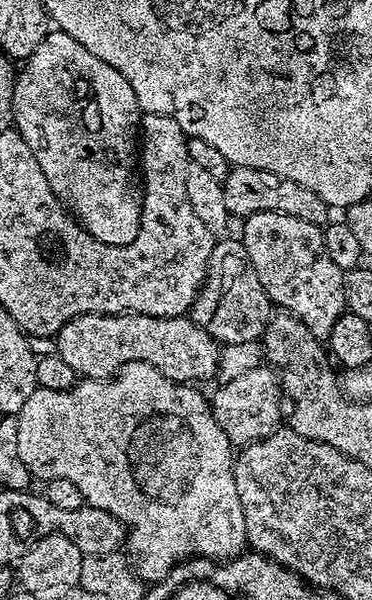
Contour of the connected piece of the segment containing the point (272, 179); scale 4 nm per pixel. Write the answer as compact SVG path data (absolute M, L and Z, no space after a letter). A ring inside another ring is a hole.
M233 166L225 181L221 183L223 200L227 204L227 212L234 219L244 220L259 212L279 212L287 216L295 216L299 220L307 220L307 224L324 227L330 221L331 208L311 188L303 188L295 180L287 180L275 172L267 172L259 168Z

